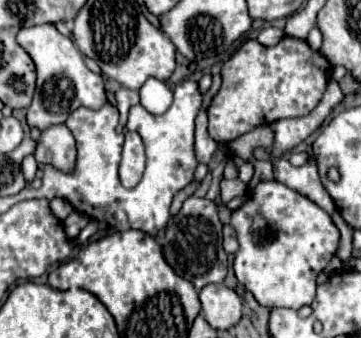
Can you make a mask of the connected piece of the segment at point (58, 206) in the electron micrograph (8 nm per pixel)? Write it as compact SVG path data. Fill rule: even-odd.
M52 199L50 207L52 207L52 213L54 213L60 221L64 221L64 219L74 211L74 207L72 207L68 201L62 201L62 199Z

